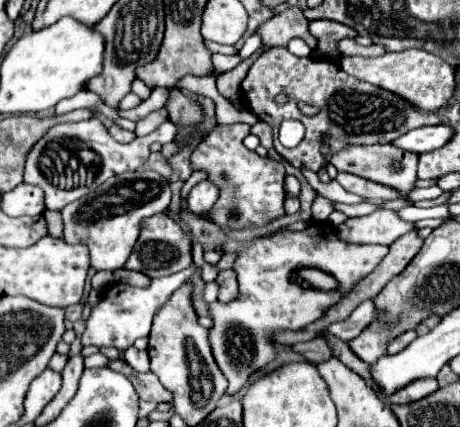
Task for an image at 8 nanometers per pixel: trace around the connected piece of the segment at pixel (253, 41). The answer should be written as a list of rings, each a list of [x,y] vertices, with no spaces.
[[[259,35],[250,36],[243,47],[240,49],[238,55],[242,59],[248,58],[250,55],[255,53],[262,46],[262,39]]]

